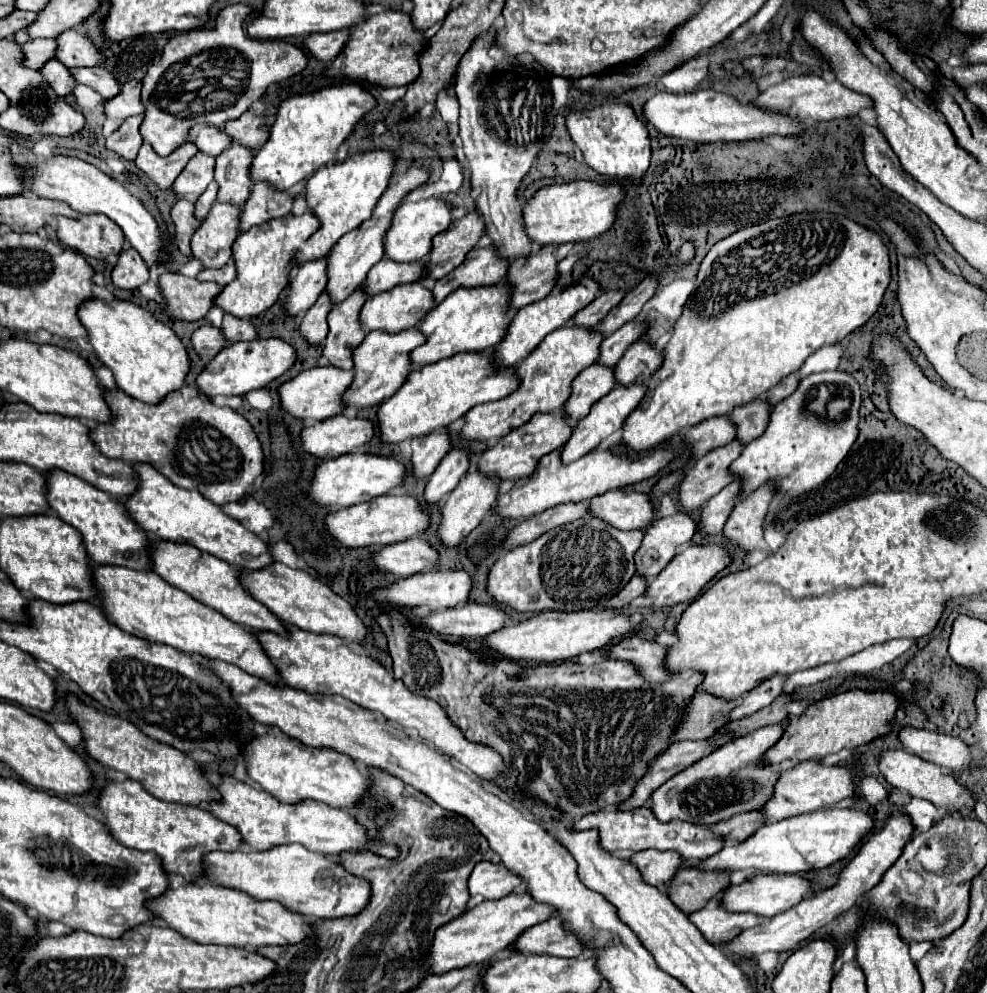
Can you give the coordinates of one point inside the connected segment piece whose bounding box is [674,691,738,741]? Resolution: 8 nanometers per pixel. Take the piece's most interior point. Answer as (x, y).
(707, 713)

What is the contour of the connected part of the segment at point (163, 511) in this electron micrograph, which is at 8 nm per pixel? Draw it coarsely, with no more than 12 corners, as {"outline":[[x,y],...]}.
{"outline":[[142,463],[124,505],[160,541],[266,569],[266,541]]}

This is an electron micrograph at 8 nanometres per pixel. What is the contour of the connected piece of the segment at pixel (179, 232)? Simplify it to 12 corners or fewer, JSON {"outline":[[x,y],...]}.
{"outline":[[178,199],[172,207],[176,247],[192,257],[190,235],[200,227],[194,203]]}

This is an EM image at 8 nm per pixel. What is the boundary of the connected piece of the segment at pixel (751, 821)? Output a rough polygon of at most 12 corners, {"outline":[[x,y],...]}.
{"outline":[[758,811],[734,815],[710,829],[726,843],[742,843],[766,819]]}

